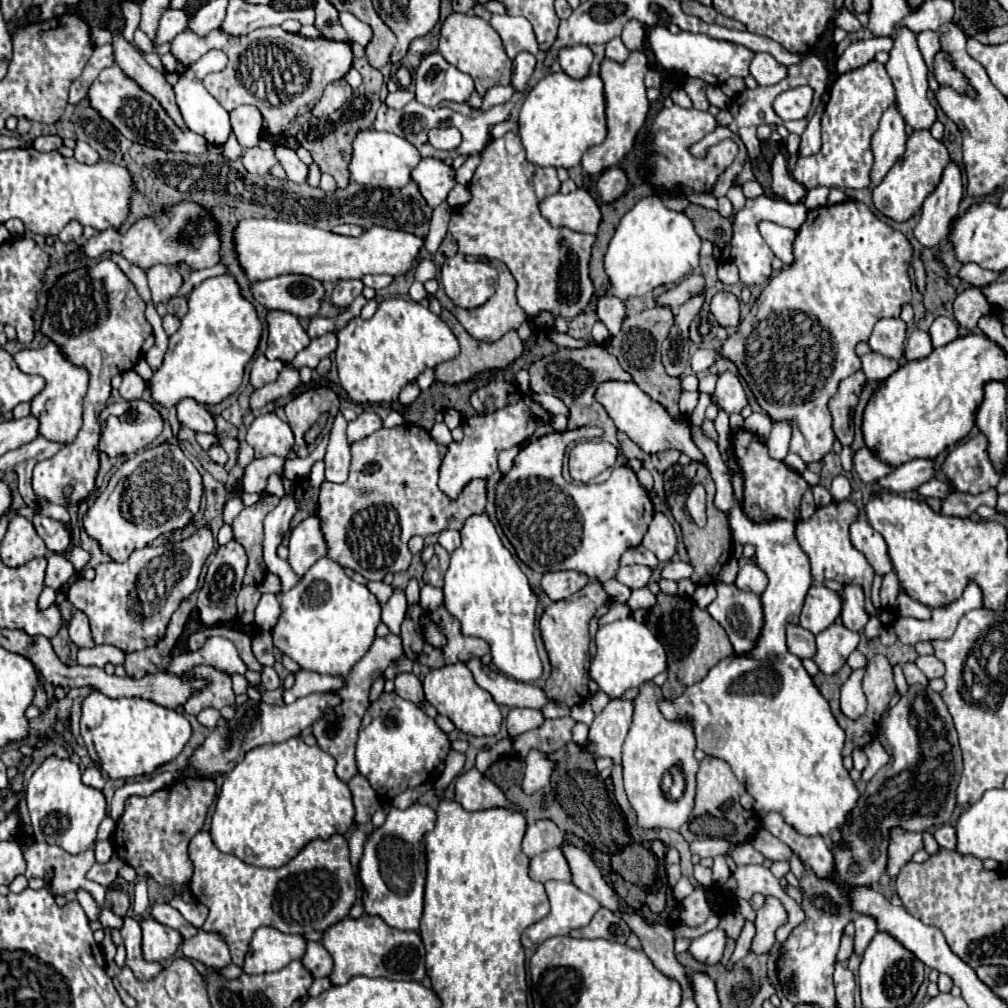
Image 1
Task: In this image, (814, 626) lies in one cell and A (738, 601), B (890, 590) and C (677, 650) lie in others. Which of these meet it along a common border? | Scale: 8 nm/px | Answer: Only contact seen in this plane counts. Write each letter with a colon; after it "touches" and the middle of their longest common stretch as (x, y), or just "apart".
A: apart
B: apart
C: apart

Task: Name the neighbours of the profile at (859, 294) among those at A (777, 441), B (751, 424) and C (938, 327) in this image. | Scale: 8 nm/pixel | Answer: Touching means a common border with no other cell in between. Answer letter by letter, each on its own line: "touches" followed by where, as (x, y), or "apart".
A: touches (783, 419)
B: touches (768, 414)
C: apart

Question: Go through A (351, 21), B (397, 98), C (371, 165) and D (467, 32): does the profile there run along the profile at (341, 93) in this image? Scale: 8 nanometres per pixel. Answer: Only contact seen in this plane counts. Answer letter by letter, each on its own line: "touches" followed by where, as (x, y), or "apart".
A: apart
B: apart
C: apart
D: apart

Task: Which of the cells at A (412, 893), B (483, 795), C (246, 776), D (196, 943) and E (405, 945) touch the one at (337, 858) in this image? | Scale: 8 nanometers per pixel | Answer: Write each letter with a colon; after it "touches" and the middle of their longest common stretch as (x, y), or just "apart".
A: touches (357, 880)
B: apart
C: touches (270, 867)
D: touches (224, 940)
E: touches (335, 923)

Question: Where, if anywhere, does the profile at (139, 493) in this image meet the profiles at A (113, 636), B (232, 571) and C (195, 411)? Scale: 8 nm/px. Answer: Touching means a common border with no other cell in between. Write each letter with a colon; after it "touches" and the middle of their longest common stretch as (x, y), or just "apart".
A: touches (124, 561)
B: apart
C: apart

